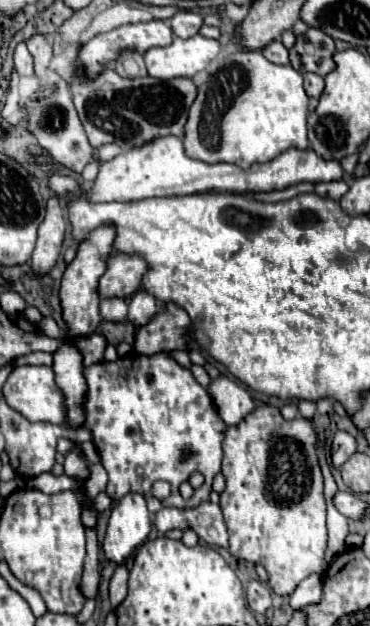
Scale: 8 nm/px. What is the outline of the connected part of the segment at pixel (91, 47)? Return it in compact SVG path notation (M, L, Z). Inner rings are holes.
M151 20L151 22L139 22L139 24L125 24L119 26L111 32L99 34L91 38L79 52L79 62L85 70L85 78L95 78L95 74L101 74L101 70L107 66L107 62L115 60L123 50L137 50L137 52L147 52L153 46L169 46L173 40L171 28L163 20Z

